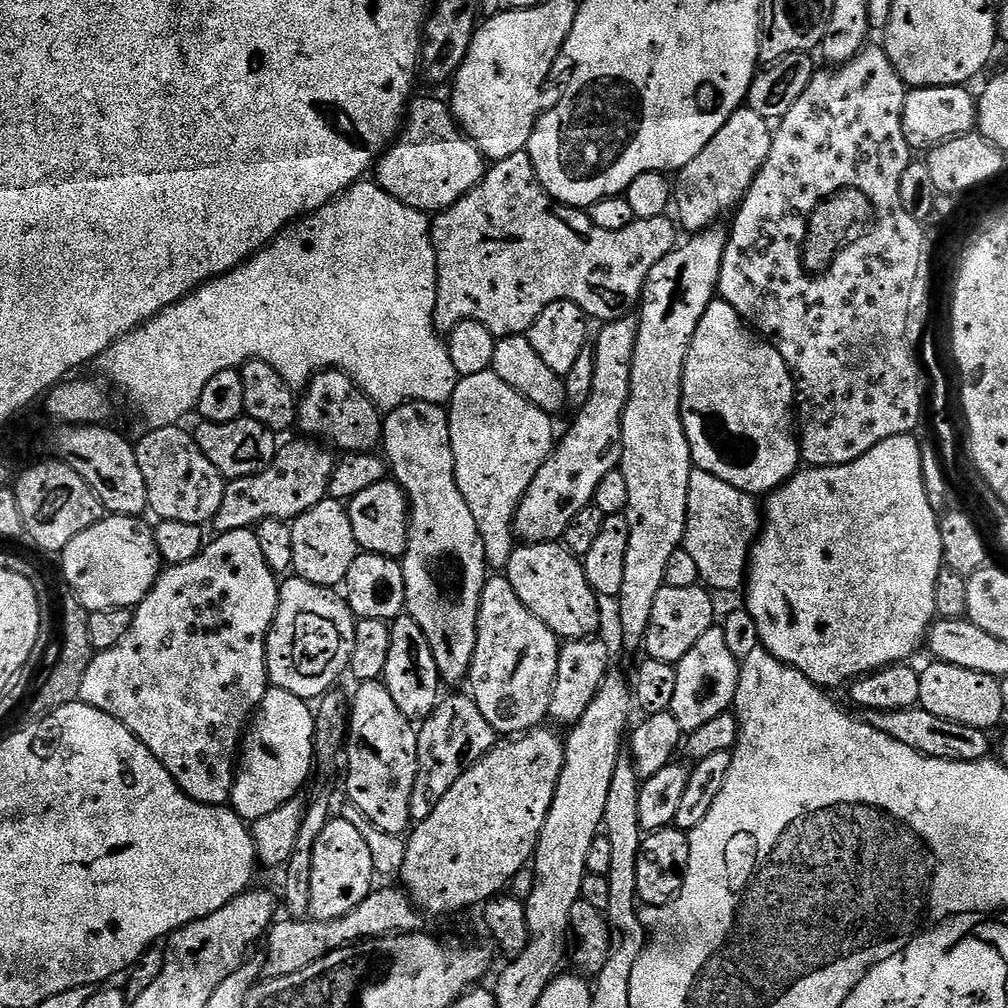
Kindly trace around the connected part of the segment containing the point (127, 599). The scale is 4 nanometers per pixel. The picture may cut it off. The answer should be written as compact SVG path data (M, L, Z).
M105 515L94 526L82 530L64 547L59 557L67 587L88 612L111 608L135 609L143 602L162 571L160 551L153 525L138 516Z

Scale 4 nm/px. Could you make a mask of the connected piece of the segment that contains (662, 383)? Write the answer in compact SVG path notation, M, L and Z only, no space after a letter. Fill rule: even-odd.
M713 226L705 232L689 235L685 244L683 241L673 252L666 254L666 258L650 270L644 283L644 295L638 305L636 345L630 374L630 394L622 418L622 454L618 469L622 478L626 478L626 487L630 490L626 513L630 522L630 550L626 550L626 571L618 597L620 632L628 648L639 649L643 645L646 626L650 626L650 614L654 611L654 598L658 598L658 590L665 586L668 559L684 542L690 474L694 471L690 442L686 438L680 409L684 363L694 330L698 330L698 322L702 322L702 314L706 314L706 306L710 306L710 302L718 296L722 258L729 233L727 227L720 227Z

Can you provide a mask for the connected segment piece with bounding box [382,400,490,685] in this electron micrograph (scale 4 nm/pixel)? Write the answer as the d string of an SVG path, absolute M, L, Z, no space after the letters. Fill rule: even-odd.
M411 400L408 404L403 404L391 409L382 420L382 452L390 465L391 475L397 484L404 489L404 495L408 497L410 509L410 519L408 521L408 549L402 557L404 565L404 577L406 578L406 612L422 626L422 634L430 642L430 650L434 650L434 662L438 662L440 679L445 685L464 684L468 679L468 671L474 658L476 649L476 635L478 634L478 610L482 602L482 590L485 580L489 579L490 569L484 560L484 547L482 538L478 534L478 525L474 522L474 514L470 514L470 506L466 506L466 498L462 498L462 490L458 490L456 481L456 467L454 466L454 450L450 446L450 422L448 421L448 409L443 404L431 404L430 402L418 402Z

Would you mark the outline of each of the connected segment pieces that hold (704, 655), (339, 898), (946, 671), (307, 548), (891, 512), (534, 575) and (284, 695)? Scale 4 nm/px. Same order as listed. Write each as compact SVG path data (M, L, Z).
M714 626L698 638L690 654L676 665L678 682L674 686L674 702L670 711L681 733L687 734L706 726L706 722L718 718L718 714L729 711L735 705L740 666L741 661L736 660L726 647L723 627Z
M329 819L326 830L322 830L322 834L318 834L318 842L314 842L314 870L310 870L310 916L313 920L342 918L374 891L372 879L376 876L376 860L372 857L372 848L368 845L367 838L360 833L358 825L336 819Z
M932 662L928 669L920 672L919 707L930 714L938 714L938 718L985 730L992 730L992 727L1006 716L1006 709L1002 706L1000 680L997 677L939 662Z
M325 498L318 502L306 514L291 521L292 541L294 542L295 575L306 582L314 582L323 588L336 588L343 585L346 574L350 574L350 566L362 549L354 538L354 526L350 526L350 514L347 507L339 500Z
M912 434L886 438L886 442L878 442L874 450L866 450L862 458L854 458L854 462L825 468L801 467L781 488L775 488L773 492L767 493L763 501L760 535L756 537L756 543L752 545L752 554L748 558L746 607L754 618L754 626L758 626L760 642L764 649L774 654L774 658L778 658L786 666L806 674L806 678L810 678L810 682L814 682L819 688L833 690L832 688L840 688L843 684L848 686L861 676L871 676L881 668L890 668L893 664L911 661L911 656L919 648L925 647L928 629L937 619L934 586L938 582L941 568L945 567L942 534L938 513L932 509L926 498L926 486L922 478L924 448L915 440L916 438Z
M563 543L525 544L513 548L506 569L514 594L522 598L522 606L534 614L561 641L582 640L597 635L600 628L600 604L596 592L586 582L584 565Z
M269 687L250 720L238 756L230 807L241 820L251 822L274 814L282 805L301 795L300 787L314 772L316 717L311 703L290 690Z

